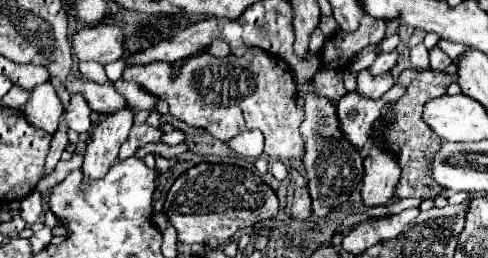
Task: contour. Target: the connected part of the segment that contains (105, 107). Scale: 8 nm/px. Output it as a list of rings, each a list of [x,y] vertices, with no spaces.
[[[69,74],[65,78],[65,88],[69,94],[81,94],[87,100],[89,108],[99,114],[113,114],[125,106],[125,98],[117,94],[113,84],[109,82],[97,84],[97,82],[75,78],[73,74]]]

